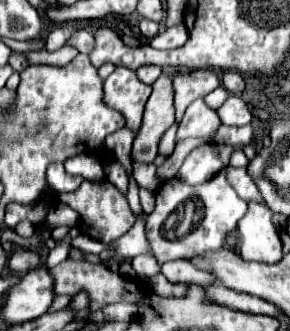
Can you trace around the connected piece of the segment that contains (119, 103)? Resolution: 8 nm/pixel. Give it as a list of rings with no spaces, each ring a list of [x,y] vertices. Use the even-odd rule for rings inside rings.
[[[115,68],[103,84],[105,104],[125,116],[125,126],[135,134],[141,128],[143,108],[151,94],[151,86],[139,82],[137,74],[129,68]]]

